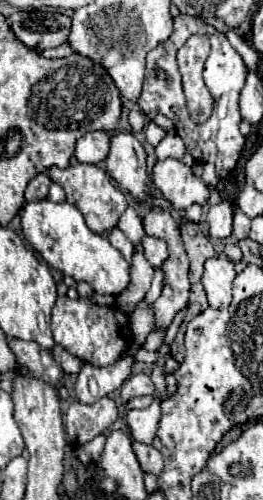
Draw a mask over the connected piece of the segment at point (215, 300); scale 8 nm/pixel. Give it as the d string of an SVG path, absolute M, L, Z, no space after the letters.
M216 256L206 260L202 284L208 294L208 304L212 308L226 308L232 302L232 284L236 278L234 262L226 256Z

